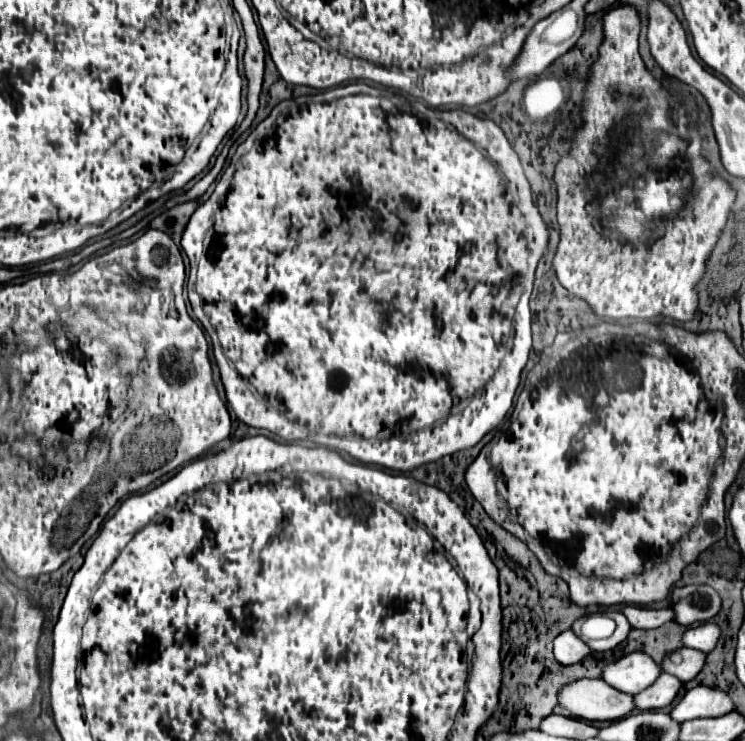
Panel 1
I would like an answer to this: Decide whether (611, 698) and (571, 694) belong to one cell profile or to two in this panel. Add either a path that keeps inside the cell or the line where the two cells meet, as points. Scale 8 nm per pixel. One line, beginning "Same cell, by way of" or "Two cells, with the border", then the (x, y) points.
Same cell, by way of (592, 696)

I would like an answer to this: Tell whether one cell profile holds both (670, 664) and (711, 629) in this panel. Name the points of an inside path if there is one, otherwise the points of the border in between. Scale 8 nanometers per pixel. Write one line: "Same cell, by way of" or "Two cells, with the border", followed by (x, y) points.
Two cells, with the border (684, 646), (691, 649), (698, 649), (699, 651), (702, 651), (703, 653), (707, 654)

